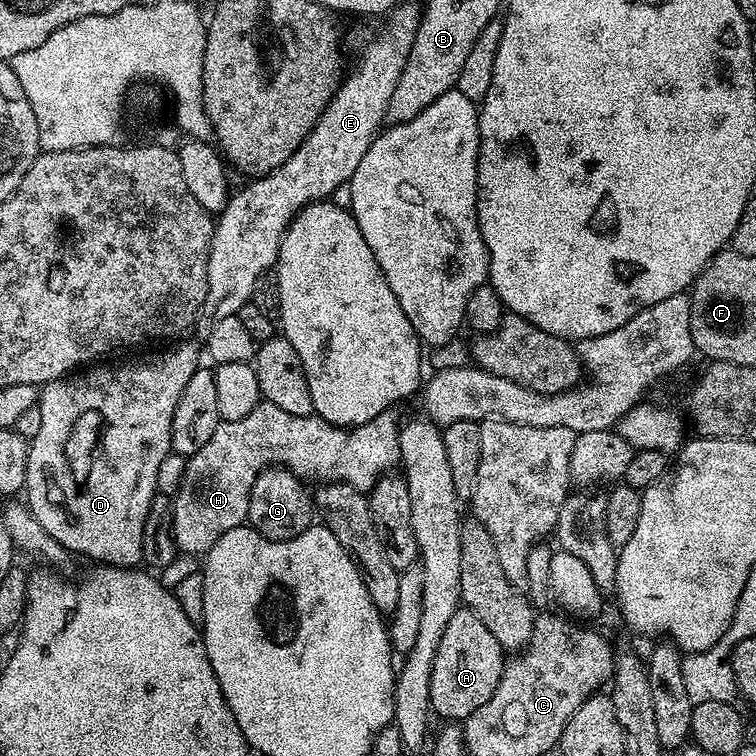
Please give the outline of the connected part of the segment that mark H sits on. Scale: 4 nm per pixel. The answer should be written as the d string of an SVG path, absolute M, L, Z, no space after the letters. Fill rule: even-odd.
M261 402L238 422L221 420L218 430L210 437L210 442L202 446L194 455L184 461L184 473L180 475L180 485L172 502L172 525L177 549L181 553L203 557L218 542L226 530L241 527L248 518L248 495L262 470L279 466L290 469L295 476L305 482L332 482L349 484L359 492L367 493L382 477L393 471L392 467L400 464L400 430L395 411L389 410L378 414L370 422L357 428L339 428L315 414L299 416L289 414L278 406Z

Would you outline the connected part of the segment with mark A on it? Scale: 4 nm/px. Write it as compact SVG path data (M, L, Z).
M460 607L454 618L450 618L442 642L438 642L438 654L434 654L434 670L430 674L431 711L445 716L443 719L448 722L464 721L478 706L490 702L490 694L498 690L505 663L505 649L486 630L486 622L470 609Z

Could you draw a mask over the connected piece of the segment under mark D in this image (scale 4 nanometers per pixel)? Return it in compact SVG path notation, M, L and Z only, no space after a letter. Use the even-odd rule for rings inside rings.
M180 344L177 348L168 348L165 352L156 352L153 356L144 356L141 360L128 360L125 364L104 364L88 366L75 374L69 374L59 380L52 380L43 385L38 392L38 411L40 425L36 433L31 436L28 445L28 461L24 475L24 488L28 497L28 508L38 518L42 530L50 534L69 554L76 552L80 556L89 556L92 562L103 562L113 568L134 568L143 561L142 530L146 522L146 514L150 514L152 500L157 496L156 483L158 482L158 466L172 452L172 423L174 410L178 410L178 398L182 398L182 390L186 390L186 382L194 378L196 369L202 360L202 352L192 344Z

